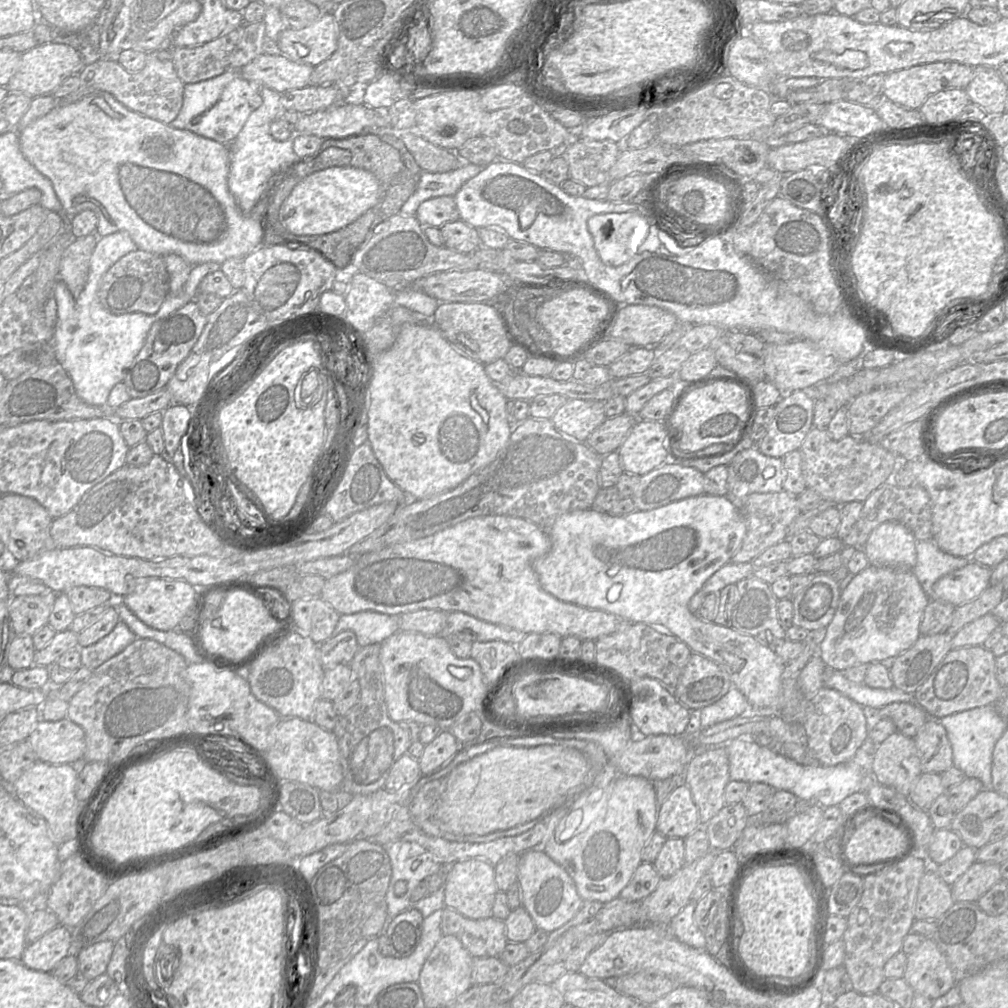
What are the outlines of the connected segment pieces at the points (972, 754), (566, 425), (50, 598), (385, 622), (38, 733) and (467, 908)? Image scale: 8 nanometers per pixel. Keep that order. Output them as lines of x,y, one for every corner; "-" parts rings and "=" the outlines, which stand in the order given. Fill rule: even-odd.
987,705
970,710
954,713
938,720
944,727
947,738
952,748
953,766
960,769
966,777
979,779
984,788
992,789
992,755
996,742
1003,734
1007,724
997,712
996,705
=
567,399
556,410
551,421
560,432
579,442
586,442
605,419
604,401
=
51,590
39,595
12,597
8,610
15,635
33,636
48,625
56,597
57,593
=
375,611
342,614
337,627
350,627
360,647
381,643
399,630
399,616
390,616
=
68,718
59,721
39,720
27,741
37,755
37,761
53,765
80,764
86,746
84,730
=
469,859
443,866
447,866
444,882
445,906
453,908
471,919
492,916
492,908
498,892
494,866
481,859

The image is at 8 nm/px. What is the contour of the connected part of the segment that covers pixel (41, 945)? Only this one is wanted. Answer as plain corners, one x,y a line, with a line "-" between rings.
58,925
33,943
22,953
24,965
35,971
51,972
69,954
71,930

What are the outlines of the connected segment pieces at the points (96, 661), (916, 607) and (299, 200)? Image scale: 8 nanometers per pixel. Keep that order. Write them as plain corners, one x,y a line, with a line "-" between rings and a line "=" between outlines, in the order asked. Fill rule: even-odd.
119,621
114,629
98,642
82,647
82,667
95,669
110,658
122,652
137,636
123,621
=
868,565
842,590
833,619
819,644
820,657
828,667
843,672
856,665
869,665
899,656
920,637
920,623
929,602
930,597
921,588
913,571
=
353,166
329,167
299,181
282,202
279,222
292,234
323,235
337,231
377,206
383,187
376,176

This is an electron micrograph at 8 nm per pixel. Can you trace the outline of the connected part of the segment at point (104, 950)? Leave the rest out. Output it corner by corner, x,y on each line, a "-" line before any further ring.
101,941
83,947
78,955
78,971
89,981
106,972
114,949
113,941

